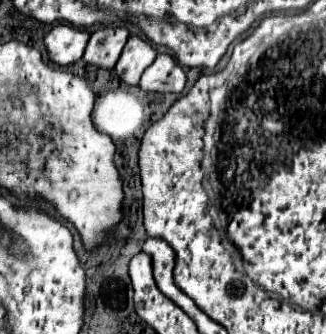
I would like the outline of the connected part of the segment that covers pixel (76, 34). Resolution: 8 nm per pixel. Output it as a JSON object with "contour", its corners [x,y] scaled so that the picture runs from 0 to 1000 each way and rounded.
{"contour":[[[184,69],[135,111],[135,129],[166,189],[215,195],[252,177],[270,117],[276,117],[276,99],[264,87],[239,87],[239,81]]]}

